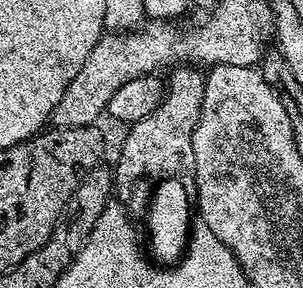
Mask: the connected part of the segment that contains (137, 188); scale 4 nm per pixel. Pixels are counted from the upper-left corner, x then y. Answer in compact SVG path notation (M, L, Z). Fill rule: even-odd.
M176 66L167 73L164 100L146 118L127 129L113 173L113 195L131 215L143 215L154 185L171 174L195 171L193 138L202 114L205 73L196 66Z

